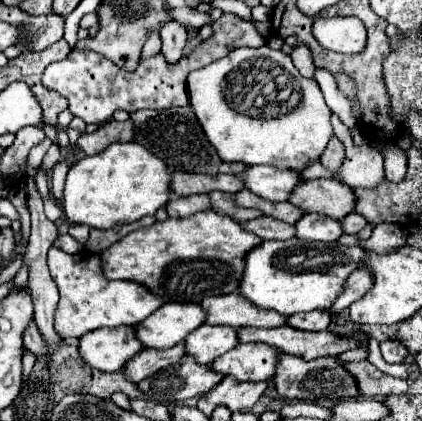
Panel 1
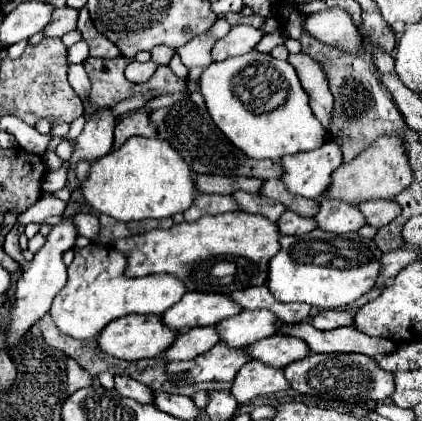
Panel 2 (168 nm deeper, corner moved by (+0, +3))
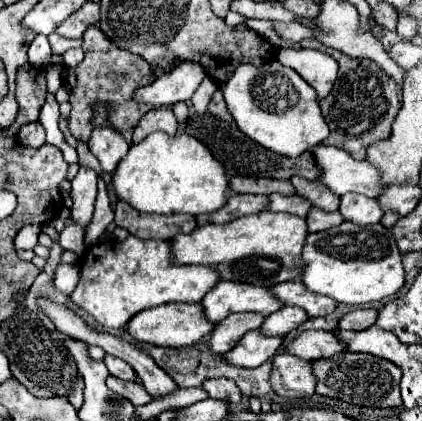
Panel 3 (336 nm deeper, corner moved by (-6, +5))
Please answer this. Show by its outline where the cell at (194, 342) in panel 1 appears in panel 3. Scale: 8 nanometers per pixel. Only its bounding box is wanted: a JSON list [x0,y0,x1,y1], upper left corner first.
[260,307,308,335]

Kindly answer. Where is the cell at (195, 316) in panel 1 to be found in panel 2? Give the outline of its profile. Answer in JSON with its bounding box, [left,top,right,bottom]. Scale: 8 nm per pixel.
[160,293,242,331]

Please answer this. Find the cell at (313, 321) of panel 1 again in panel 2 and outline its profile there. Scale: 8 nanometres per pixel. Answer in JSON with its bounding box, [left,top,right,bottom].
[310,309,354,329]

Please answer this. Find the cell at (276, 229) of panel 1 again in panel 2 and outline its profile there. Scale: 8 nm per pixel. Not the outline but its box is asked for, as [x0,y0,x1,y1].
[278,211,316,235]

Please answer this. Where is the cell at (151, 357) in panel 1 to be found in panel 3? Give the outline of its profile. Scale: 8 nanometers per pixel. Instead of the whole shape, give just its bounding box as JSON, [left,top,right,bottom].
[210,313,264,353]

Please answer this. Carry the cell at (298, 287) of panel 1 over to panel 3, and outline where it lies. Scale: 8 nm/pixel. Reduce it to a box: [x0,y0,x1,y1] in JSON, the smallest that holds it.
[302,221,404,305]

